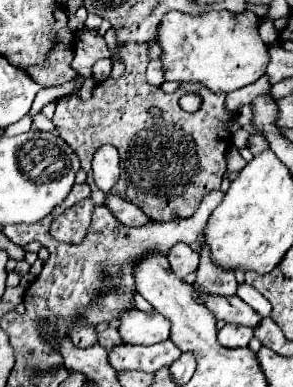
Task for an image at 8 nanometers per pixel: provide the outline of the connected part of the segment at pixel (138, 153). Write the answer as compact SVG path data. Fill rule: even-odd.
M147 42L119 44L117 56L125 62L125 72L121 74L121 78L117 78L117 80L107 78L105 82L95 84L93 96L89 100L81 100L75 92L69 94L67 100L59 98L55 114L51 118L57 128L59 138L63 138L73 148L73 152L79 156L81 168L87 172L87 184L91 186L91 198L67 208L63 214L59 214L53 220L51 236L55 236L61 242L73 242L73 244L81 242L83 234L89 228L93 206L103 204L103 200L105 200L105 194L95 186L93 174L91 174L91 158L93 158L95 150L101 148L103 144L117 146L119 156L121 156L121 178L111 188L111 194L117 194L117 196L133 202L139 210L143 210L151 220L157 220L157 222L189 218L199 208L203 196L221 186L223 174L227 172L225 152L229 148L229 130L225 128L223 120L231 118L231 114L225 110L225 94L213 94L209 88L203 88L203 84L183 84L181 88L177 88L177 92L165 94L161 88L147 84L147 80L145 80L145 68L149 64L149 44ZM187 92L199 92L203 98L203 106L195 114L181 110L181 106L177 102L179 96L183 96ZM149 106L159 106L163 110L163 114L159 118L149 116L149 112L147 112Z

